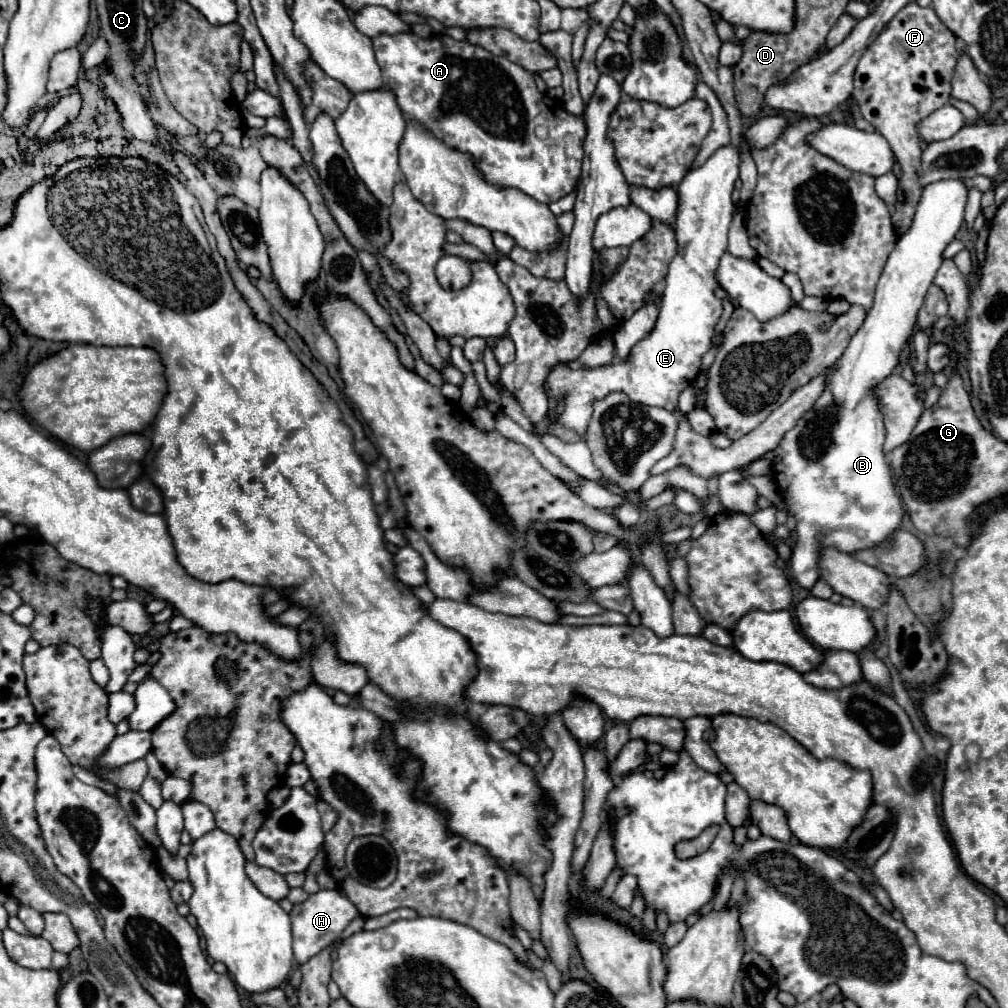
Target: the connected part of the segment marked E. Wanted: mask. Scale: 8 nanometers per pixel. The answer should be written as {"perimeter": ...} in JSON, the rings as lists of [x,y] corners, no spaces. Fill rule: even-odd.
{"perimeter":[[[733,146],[719,148],[705,164],[697,166],[697,170],[691,170],[683,182],[677,188],[679,194],[679,210],[675,218],[675,238],[677,238],[677,252],[675,258],[669,264],[669,272],[665,276],[663,286],[663,298],[661,298],[661,312],[655,322],[655,328],[647,338],[637,342],[637,346],[629,352],[629,358],[625,362],[611,362],[605,366],[595,368],[569,368],[567,364],[559,362],[553,366],[543,382],[543,390],[549,400],[563,402],[563,412],[557,416],[557,422],[569,430],[573,430],[579,436],[587,434],[589,418],[593,416],[593,402],[597,398],[605,398],[611,392],[625,392],[633,402],[645,404],[645,406],[659,406],[667,410],[677,408],[677,396],[681,390],[685,390],[689,384],[693,384],[693,378],[697,378],[701,370],[701,358],[711,348],[711,336],[715,330],[715,324],[719,322],[723,314],[723,300],[715,296],[717,278],[713,274],[719,268],[721,254],[727,250],[727,232],[733,218],[733,202],[731,192],[735,186],[735,180],[739,178],[739,152]]]}

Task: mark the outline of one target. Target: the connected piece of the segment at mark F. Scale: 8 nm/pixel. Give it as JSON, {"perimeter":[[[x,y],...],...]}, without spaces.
{"perimeter":[[[909,2],[905,8],[901,8],[893,20],[889,22],[887,30],[883,30],[877,40],[867,48],[867,52],[861,56],[857,70],[855,70],[855,90],[853,90],[853,98],[859,102],[861,114],[867,122],[871,122],[891,144],[897,162],[901,166],[901,176],[899,176],[899,188],[897,188],[897,202],[893,204],[893,214],[891,214],[891,222],[895,228],[895,234],[901,236],[905,234],[905,230],[909,230],[911,222],[913,222],[913,214],[917,208],[917,202],[921,200],[921,174],[917,174],[917,170],[921,170],[921,148],[919,148],[919,140],[917,140],[917,132],[915,132],[915,124],[919,120],[923,120],[925,116],[929,116],[931,112],[935,112],[937,108],[945,106],[951,94],[951,76],[953,76],[953,68],[957,62],[957,44],[955,44],[955,34],[937,18],[933,8],[921,8],[915,2]]]}

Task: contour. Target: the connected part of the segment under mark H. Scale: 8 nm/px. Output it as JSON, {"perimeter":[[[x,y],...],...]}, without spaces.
{"perimeter":[[[319,890],[317,894],[311,894],[305,902],[295,904],[289,914],[291,924],[293,924],[295,960],[299,964],[305,964],[311,956],[321,952],[323,948],[327,948],[329,944],[333,944],[357,914],[359,914],[359,910],[339,890]]]}

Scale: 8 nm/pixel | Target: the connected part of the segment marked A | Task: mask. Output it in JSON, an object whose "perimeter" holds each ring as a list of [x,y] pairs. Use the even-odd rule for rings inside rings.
{"perimeter":[[[413,32],[379,34],[373,38],[373,48],[383,72],[383,84],[395,94],[405,118],[419,120],[447,146],[471,154],[487,182],[517,188],[543,204],[551,204],[577,188],[581,178],[585,118],[569,114],[563,107],[553,109],[553,102],[537,90],[531,72],[513,64],[505,56],[495,56],[481,46],[441,34],[431,38],[421,38]]]}

